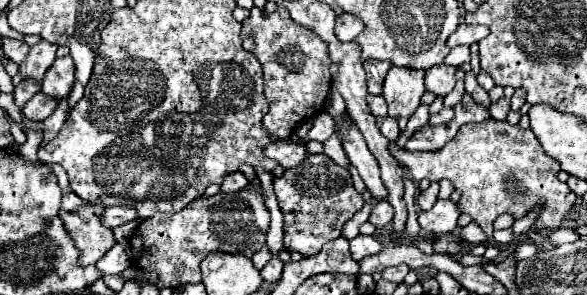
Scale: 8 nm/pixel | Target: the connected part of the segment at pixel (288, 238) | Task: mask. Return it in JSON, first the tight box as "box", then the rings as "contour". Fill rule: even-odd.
{"box":[274,153,364,257],"contour":[[[324,153],[308,155],[302,165],[286,169],[282,177],[274,179],[274,193],[284,213],[284,247],[304,257],[320,253],[324,243],[338,239],[342,225],[364,205],[348,169],[338,167]]]}

